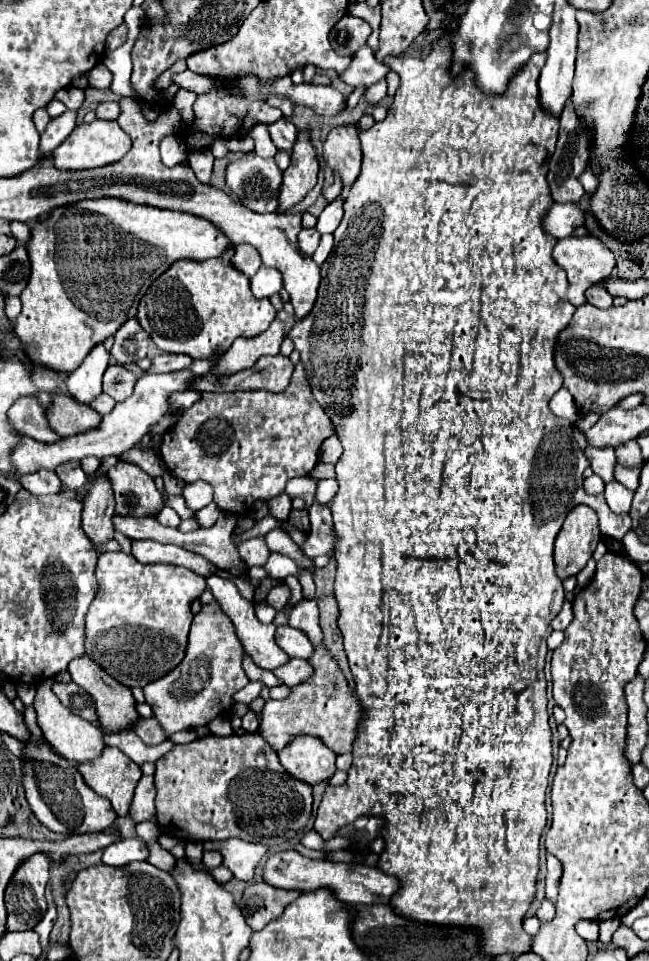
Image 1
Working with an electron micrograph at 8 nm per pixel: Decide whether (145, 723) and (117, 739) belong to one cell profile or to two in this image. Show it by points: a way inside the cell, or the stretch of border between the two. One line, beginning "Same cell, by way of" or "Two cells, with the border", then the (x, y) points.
Two cells, with the border (132, 730), (144, 741), (144, 744), (147, 745), (157, 746), (158, 744), (161, 744), (164, 740), (167, 740), (168, 738)

